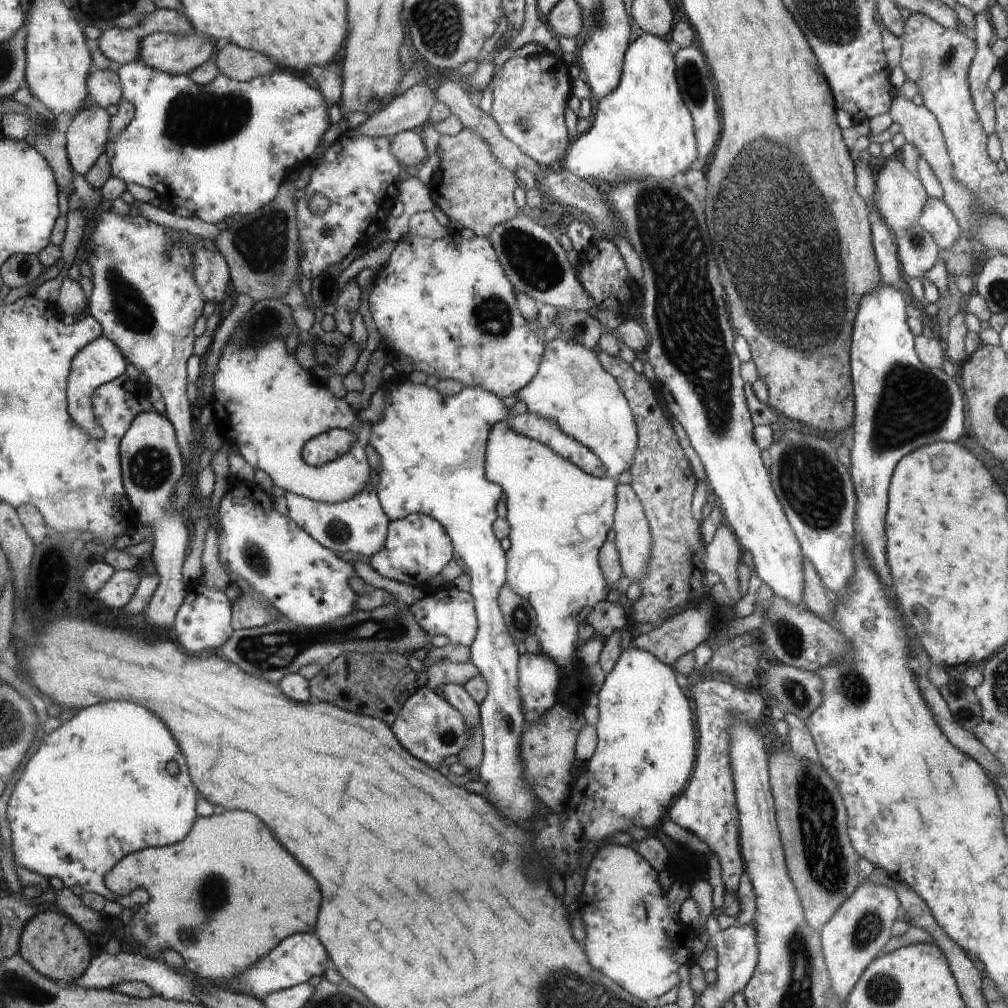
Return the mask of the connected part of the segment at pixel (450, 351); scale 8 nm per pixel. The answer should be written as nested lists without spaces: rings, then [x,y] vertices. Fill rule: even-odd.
[[[408,232],[397,243],[394,250],[392,250],[390,259],[383,266],[380,266],[377,271],[373,272],[373,287],[370,290],[368,300],[369,316],[372,316],[372,320],[376,324],[376,330],[382,336],[382,342],[386,340],[384,343],[390,354],[396,356],[402,353],[410,358],[413,370],[422,371],[427,376],[434,375],[438,380],[455,380],[460,382],[463,387],[476,388],[476,386],[480,386],[480,388],[496,394],[501,399],[506,398],[506,396],[512,396],[518,390],[524,388],[538,372],[545,348],[544,330],[534,331],[532,324],[524,320],[524,317],[520,314],[515,290],[510,285],[510,282],[508,282],[508,278],[506,278],[498,258],[496,258],[496,252],[494,252],[489,238],[475,236],[474,238],[467,239],[462,237],[458,232],[452,232],[448,236],[444,236],[444,238],[432,239],[419,237]]]

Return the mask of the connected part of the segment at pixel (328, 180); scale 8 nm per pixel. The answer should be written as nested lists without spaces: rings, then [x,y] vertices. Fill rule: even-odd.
[[[352,133],[342,134],[330,145],[325,150],[322,160],[314,166],[309,183],[300,191],[302,198],[296,202],[302,275],[314,280],[328,266],[340,264],[354,248],[358,249],[374,240],[386,228],[387,214],[397,201],[399,184],[404,175],[405,171],[401,164],[390,152],[389,137],[368,138],[368,136],[354,136]],[[314,194],[322,194],[330,202],[328,210],[322,215],[312,214],[308,208],[308,202]]]

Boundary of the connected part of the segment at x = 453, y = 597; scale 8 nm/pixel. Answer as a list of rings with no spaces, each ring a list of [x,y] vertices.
[[[453,584],[439,588],[431,595],[425,594],[420,600],[411,605],[416,622],[428,636],[444,634],[452,643],[469,647],[476,638],[478,620],[476,618],[475,602],[472,593],[460,591]]]

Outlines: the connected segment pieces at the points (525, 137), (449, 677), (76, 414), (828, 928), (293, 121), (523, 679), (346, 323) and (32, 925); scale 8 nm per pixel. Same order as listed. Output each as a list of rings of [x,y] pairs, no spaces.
[[[545,50],[534,56],[508,59],[502,66],[502,70],[494,76],[494,82],[492,82],[494,100],[490,116],[512,144],[516,144],[526,156],[544,168],[559,168],[562,158],[568,152],[571,144],[564,118],[571,94],[570,90],[572,90],[572,80],[568,76],[568,68],[569,64],[565,63],[560,56]]]
[[[427,657],[423,659],[428,670],[428,681],[426,687],[435,690],[436,687],[446,686],[446,684],[466,684],[474,676],[480,674],[478,668],[471,661],[462,664],[454,664],[448,660],[434,660],[430,662]]]
[[[105,336],[96,338],[90,344],[84,346],[84,348],[80,348],[72,359],[68,386],[66,386],[67,411],[70,415],[70,420],[76,426],[80,426],[88,436],[92,436],[96,440],[104,438],[104,430],[96,422],[96,416],[94,416],[93,407],[91,406],[94,390],[104,383],[109,383],[116,380],[118,376],[122,376],[126,372],[127,367],[128,364],[124,360],[122,352]]]
[[[866,879],[859,883],[846,902],[836,910],[830,922],[822,927],[819,936],[824,964],[832,982],[832,990],[840,998],[842,1007],[864,970],[881,951],[885,951],[887,942],[892,937],[893,922],[900,918],[900,910],[901,904],[894,888]]]
[[[131,62],[122,65],[117,72],[122,86],[122,100],[126,100],[128,104],[134,106],[134,118],[128,126],[112,140],[108,139],[105,146],[105,154],[111,166],[111,176],[122,180],[125,185],[134,182],[140,186],[150,188],[158,194],[159,198],[174,208],[186,208],[194,216],[201,218],[204,222],[219,225],[221,227],[229,224],[234,218],[235,214],[241,214],[242,217],[254,214],[260,208],[264,208],[266,204],[270,204],[276,198],[280,185],[287,180],[292,173],[297,172],[301,165],[304,165],[310,156],[316,152],[320,140],[323,139],[324,133],[328,130],[329,123],[329,106],[328,102],[324,100],[324,96],[320,90],[315,90],[312,86],[308,85],[298,74],[294,74],[292,70],[278,69],[272,74],[258,76],[248,81],[235,81],[224,75],[218,75],[210,84],[200,86],[194,84],[188,75],[172,76],[154,70],[146,64],[140,62]]]
[[[530,652],[520,655],[518,691],[527,722],[538,720],[557,703],[560,677],[560,668],[549,656]]]
[[[354,278],[350,279],[348,284],[342,288],[342,292],[338,293],[335,302],[336,311],[333,313],[336,321],[336,330],[349,336],[352,332],[352,314],[358,312],[361,299],[361,288],[358,283],[354,282]]]
[[[40,910],[24,925],[19,938],[19,954],[40,974],[67,985],[78,980],[93,959],[90,942],[68,915],[58,912]]]

